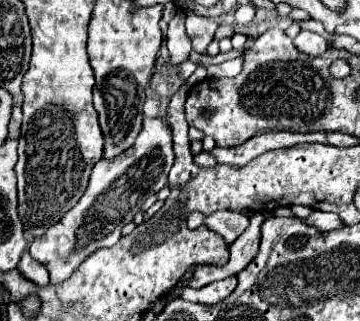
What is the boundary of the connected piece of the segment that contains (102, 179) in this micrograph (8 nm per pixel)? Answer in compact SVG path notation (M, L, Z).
M146 117L144 119L144 127L134 143L134 147L130 147L124 155L118 155L116 159L102 159L94 165L92 173L90 173L90 183L88 183L88 189L86 193L82 195L82 199L78 201L76 207L72 207L56 225L52 225L44 237L36 239L32 245L30 245L30 255L44 263L44 267L48 269L50 273L50 283L52 285L58 285L62 281L68 279L68 275L72 275L80 263L92 255L96 249L102 249L102 247L112 247L120 235L122 235L122 227L126 223L130 223L134 219L134 215L142 209L144 201L154 193L158 193L166 183L168 183L168 173L174 165L174 151L172 151L172 129L170 125L166 123L166 119L162 117Z

